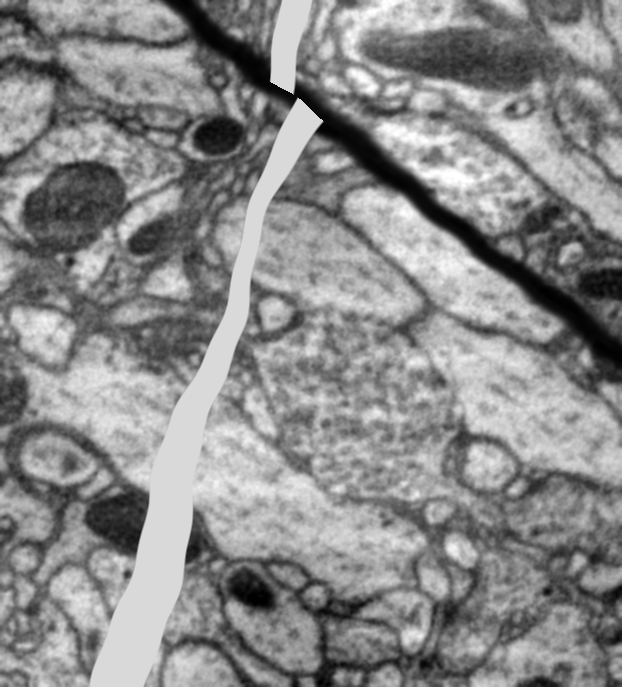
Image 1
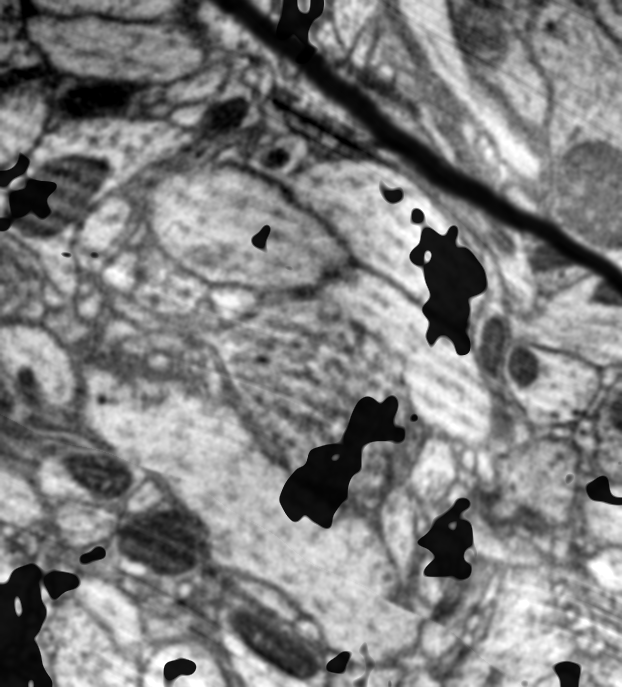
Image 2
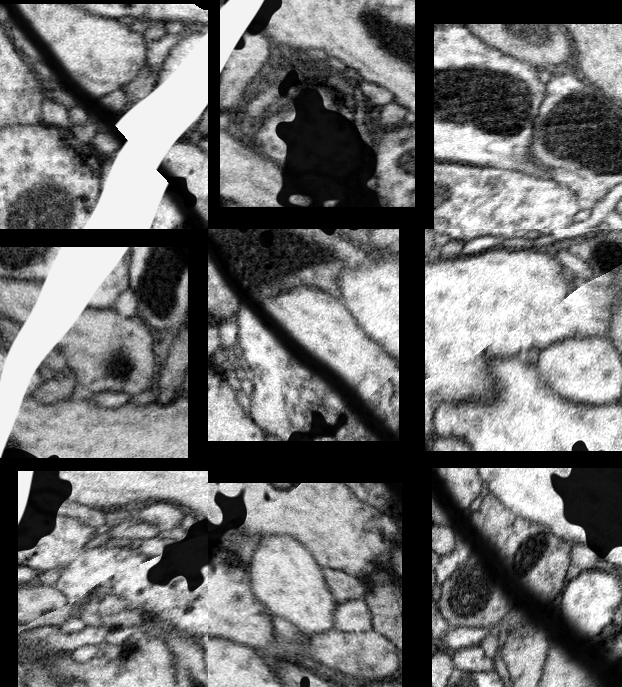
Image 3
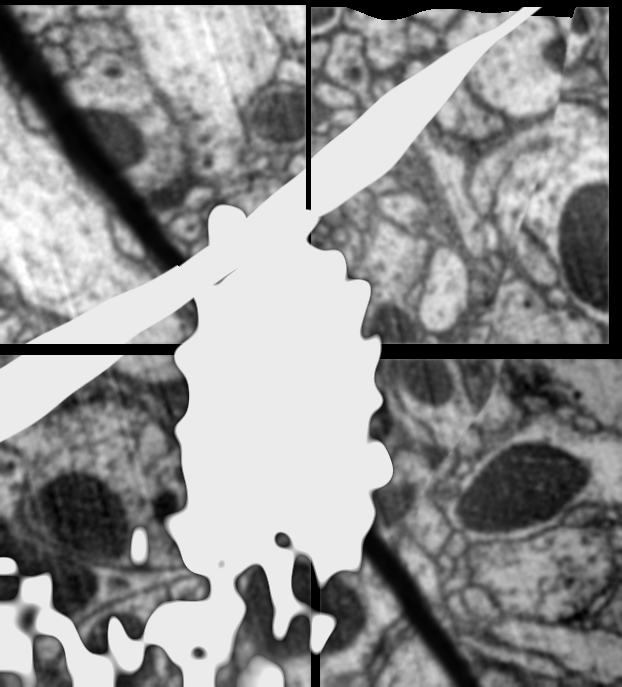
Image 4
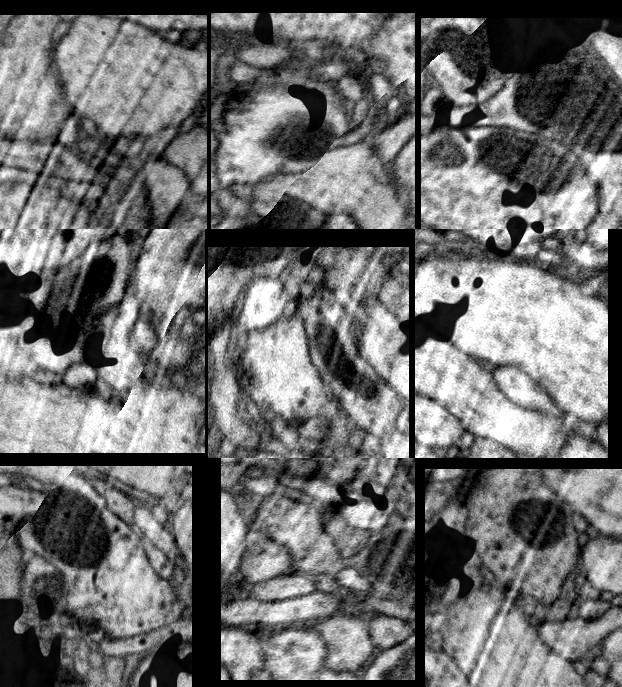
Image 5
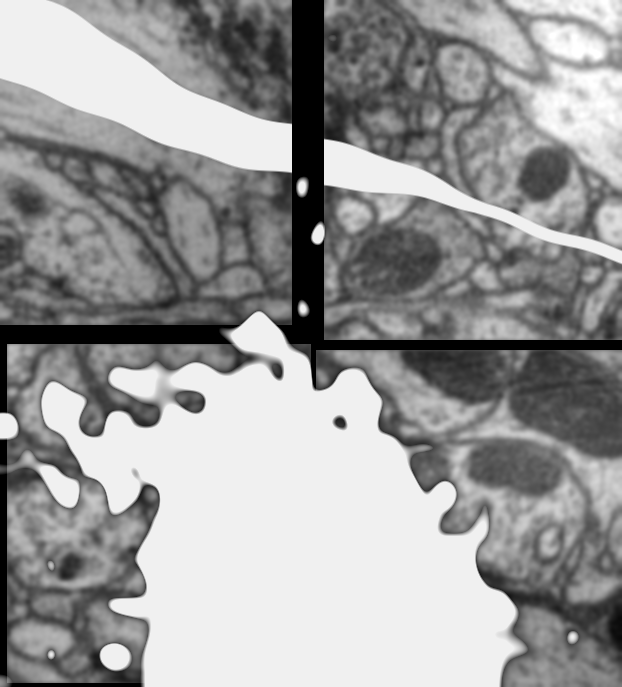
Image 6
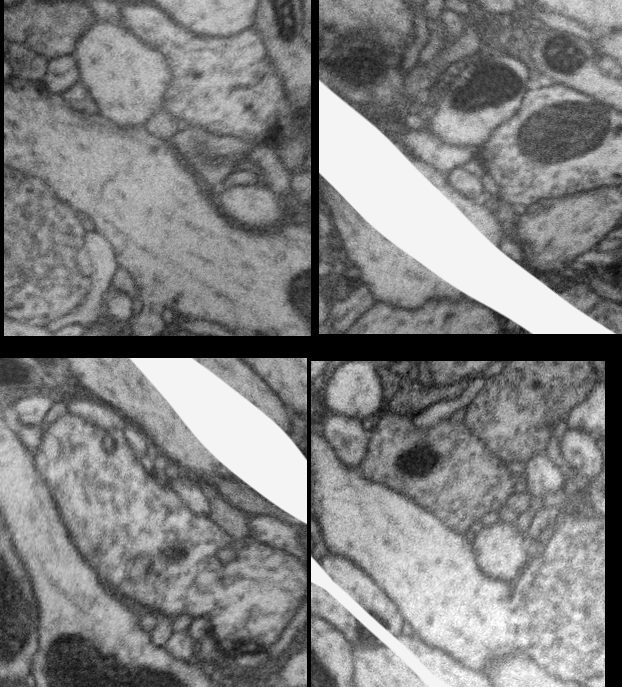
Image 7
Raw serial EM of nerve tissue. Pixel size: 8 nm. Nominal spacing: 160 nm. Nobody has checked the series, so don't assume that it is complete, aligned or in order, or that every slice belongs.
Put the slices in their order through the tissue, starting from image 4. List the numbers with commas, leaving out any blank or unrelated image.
4, 5, 6, 3, 7, 1, 2

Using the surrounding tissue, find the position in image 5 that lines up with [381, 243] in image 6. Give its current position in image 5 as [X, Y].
[405, 546]

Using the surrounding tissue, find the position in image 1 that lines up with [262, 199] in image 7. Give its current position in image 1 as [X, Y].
[64, 476]

